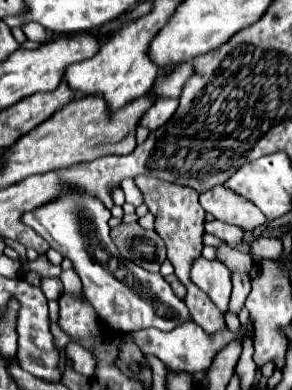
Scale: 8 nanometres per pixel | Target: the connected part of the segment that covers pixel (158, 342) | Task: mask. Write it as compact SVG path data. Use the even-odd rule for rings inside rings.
M183 321L183 325L175 327L173 331L165 333L165 331L159 331L159 329L141 329L141 331L135 331L133 333L135 337L135 343L141 347L143 353L151 353L155 357L159 357L169 369L173 371L189 371L189 373L197 373L197 371L205 371L213 357L223 351L231 341L237 341L237 343L245 343L245 339L255 339L255 333L251 333L251 321L249 325L241 325L239 331L231 331L227 325L223 327L223 333L219 333L219 337L207 337L207 333L203 333L203 329L199 329L199 325L195 325L195 321Z

